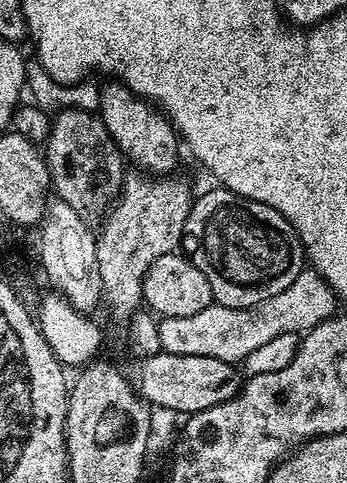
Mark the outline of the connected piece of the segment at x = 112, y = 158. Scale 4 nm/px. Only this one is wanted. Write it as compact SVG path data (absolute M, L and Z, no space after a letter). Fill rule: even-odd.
M67 108L64 112L54 113L51 133L45 143L45 159L55 170L67 164L63 168L63 177L57 180L57 196L69 202L69 206L73 206L73 210L84 218L102 217L123 186L124 154L94 111L81 112L77 108Z

